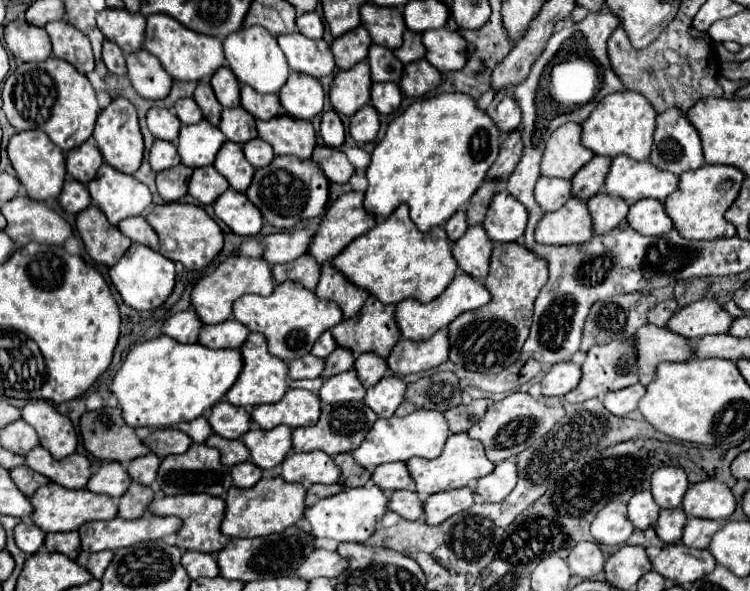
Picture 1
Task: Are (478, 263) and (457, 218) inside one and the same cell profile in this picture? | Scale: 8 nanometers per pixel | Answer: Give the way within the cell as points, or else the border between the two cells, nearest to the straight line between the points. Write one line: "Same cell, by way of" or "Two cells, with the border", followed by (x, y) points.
Two cells, with the border (451, 244), (454, 244), (460, 237), (463, 237), (464, 233), (468, 230), (469, 226)

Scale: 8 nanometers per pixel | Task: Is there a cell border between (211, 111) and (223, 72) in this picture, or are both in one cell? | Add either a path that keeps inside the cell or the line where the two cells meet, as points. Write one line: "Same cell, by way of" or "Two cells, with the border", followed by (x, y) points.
Two cells, with the border (209, 81), (223, 108)

